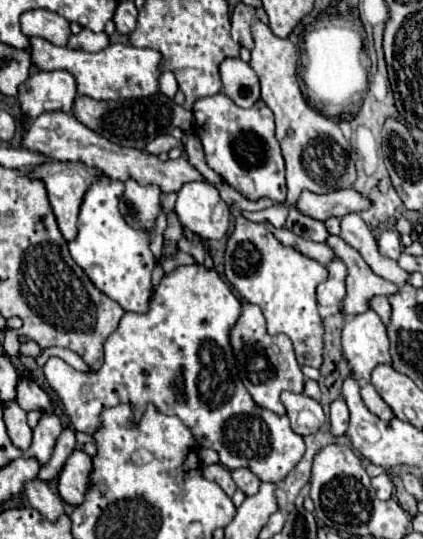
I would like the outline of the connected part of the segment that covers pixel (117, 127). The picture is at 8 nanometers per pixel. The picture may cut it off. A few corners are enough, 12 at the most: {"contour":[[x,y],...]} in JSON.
{"contour":[[163,93],[145,99],[77,97],[73,117],[123,147],[143,149],[193,113]]}

